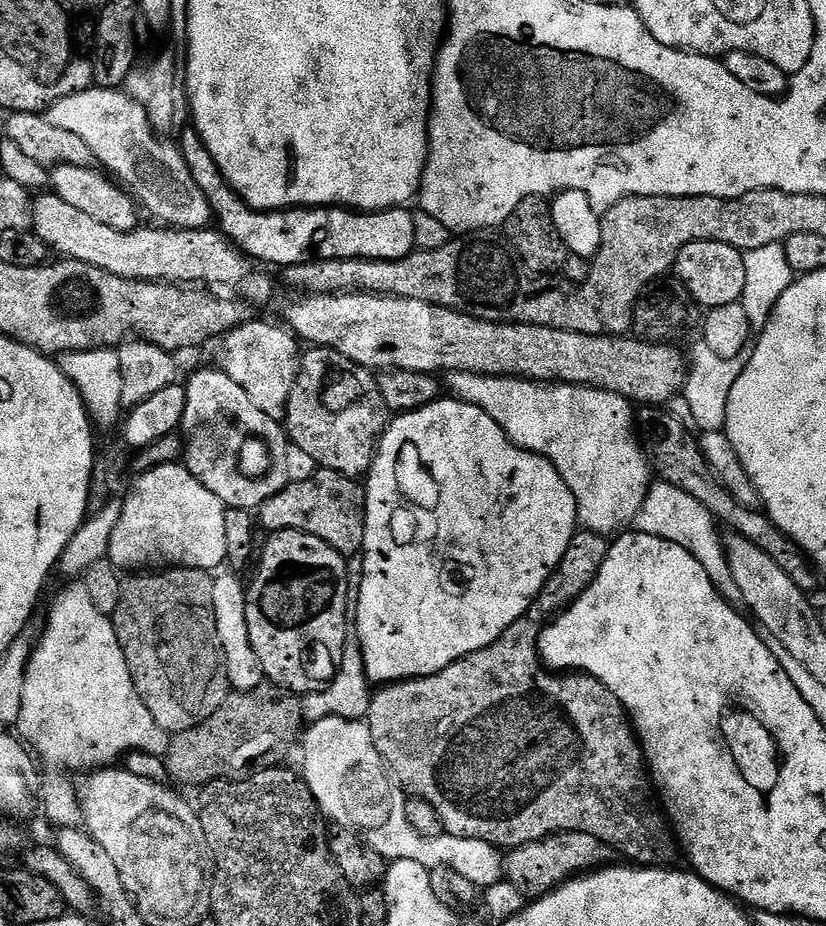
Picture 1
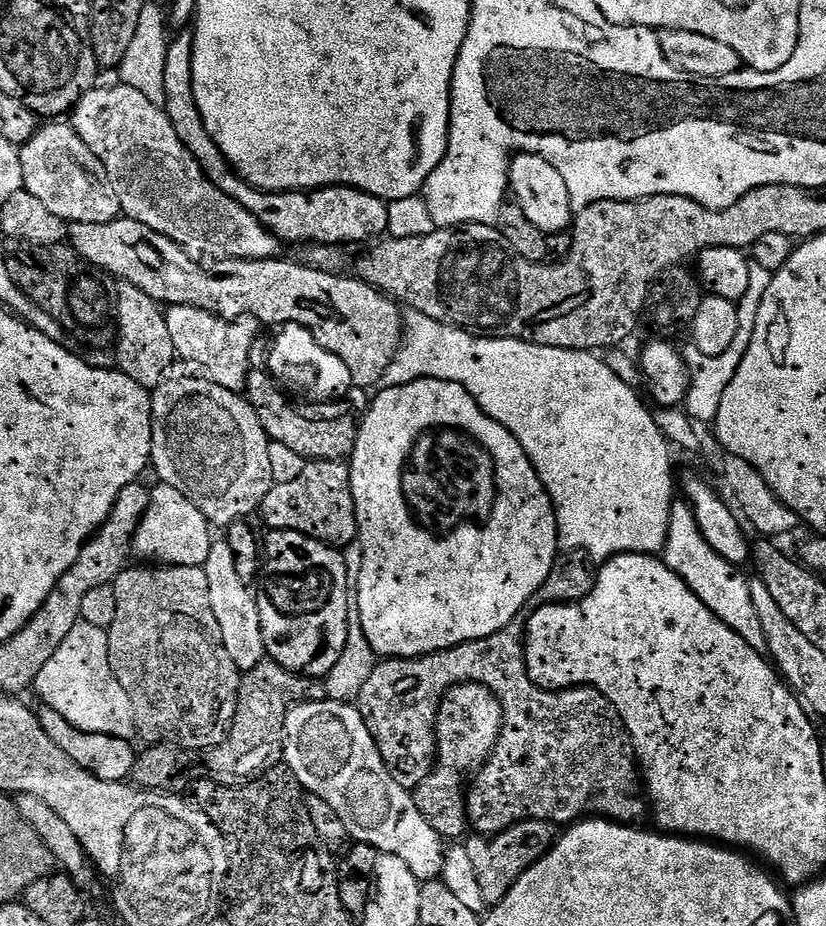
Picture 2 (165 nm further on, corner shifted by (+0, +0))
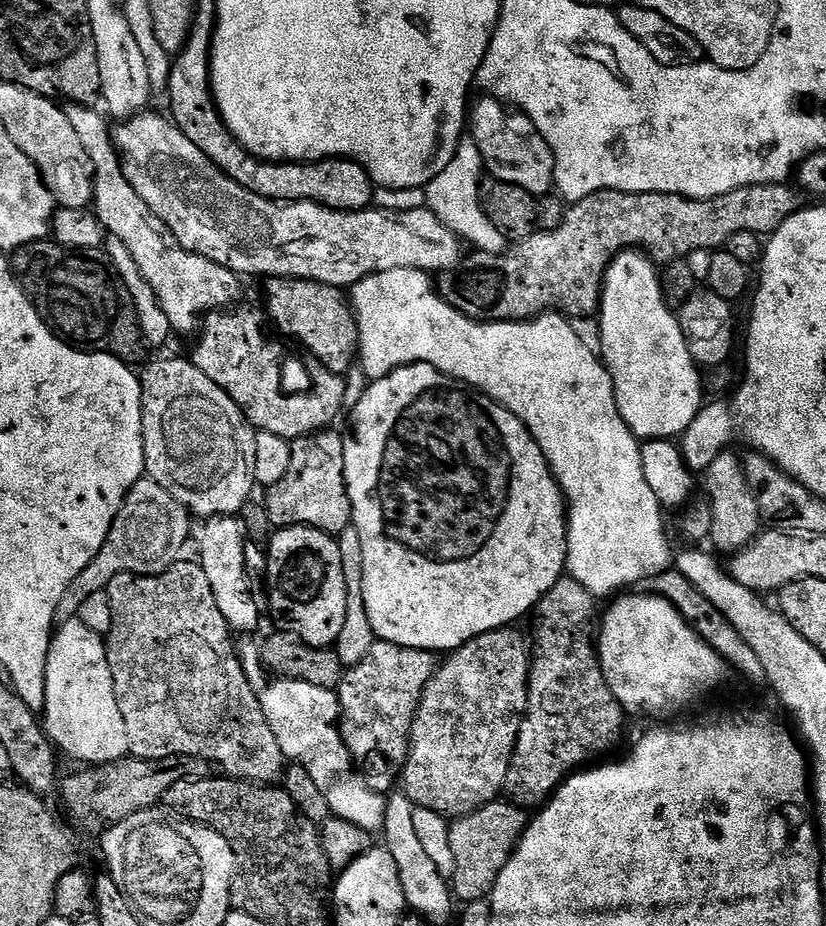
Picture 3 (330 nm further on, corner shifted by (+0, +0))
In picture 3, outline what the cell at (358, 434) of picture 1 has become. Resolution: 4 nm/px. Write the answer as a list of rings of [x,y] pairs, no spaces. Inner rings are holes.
[[[235,308],[212,310],[203,317],[202,327],[195,337],[196,349],[190,353],[192,363],[202,370],[202,374],[206,374],[206,378],[210,378],[210,382],[222,386],[222,390],[234,398],[253,428],[261,432],[278,434],[278,438],[291,442],[331,429],[340,412],[345,411],[345,377],[316,366],[311,369],[312,387],[308,392],[284,393],[281,365],[286,359],[286,352],[283,346],[275,344],[264,333],[265,317],[262,312],[260,317],[256,308]]]

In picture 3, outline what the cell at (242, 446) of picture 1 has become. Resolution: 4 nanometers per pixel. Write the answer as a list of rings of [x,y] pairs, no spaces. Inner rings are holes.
[[[191,359],[156,360],[153,364],[147,364],[143,365],[144,372],[139,373],[140,389],[144,392],[142,434],[144,435],[144,470],[147,479],[162,486],[162,490],[166,490],[178,503],[183,504],[193,517],[236,516],[244,504],[253,499],[252,488],[257,487],[254,478],[254,442],[256,441],[257,429],[253,428],[252,423],[242,414],[242,410],[236,405],[234,398],[230,398],[230,394],[226,394],[226,390],[222,390],[222,386],[210,382],[210,378],[206,378],[206,374],[202,374],[202,370],[198,370],[198,366],[193,364]]]

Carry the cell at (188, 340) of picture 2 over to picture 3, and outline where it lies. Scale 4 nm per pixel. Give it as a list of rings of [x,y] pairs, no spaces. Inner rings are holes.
[[[72,104],[67,109],[67,114],[79,141],[85,146],[93,162],[95,216],[108,236],[122,238],[130,254],[134,254],[134,262],[138,262],[142,278],[150,282],[162,310],[166,310],[166,318],[170,318],[173,333],[195,333],[201,314],[223,309],[236,302],[231,300],[240,296],[241,277],[226,266],[218,266],[218,262],[210,262],[210,258],[186,250],[178,242],[178,238],[174,238],[166,222],[162,222],[162,218],[158,218],[158,214],[150,210],[150,206],[138,196],[138,190],[134,190],[134,186],[126,178],[120,165],[120,154],[116,151],[113,129],[110,124],[108,128],[109,121],[103,115],[100,117],[94,109],[92,106]]]

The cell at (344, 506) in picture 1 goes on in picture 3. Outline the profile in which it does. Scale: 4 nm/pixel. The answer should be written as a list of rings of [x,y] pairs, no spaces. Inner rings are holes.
[[[325,430],[291,441],[291,446],[290,470],[266,492],[270,522],[276,528],[306,526],[329,534],[346,530],[352,524],[352,503],[344,473],[344,436]]]

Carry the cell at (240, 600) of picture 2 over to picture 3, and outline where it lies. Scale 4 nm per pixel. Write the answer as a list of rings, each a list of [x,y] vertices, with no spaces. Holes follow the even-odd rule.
[[[214,516],[205,519],[203,524],[198,562],[206,570],[206,578],[210,578],[210,590],[214,590],[218,610],[222,610],[222,618],[226,618],[233,633],[252,632],[260,624],[260,608],[252,597],[252,584],[248,581],[250,568],[243,556],[246,541],[244,526],[236,516]]]

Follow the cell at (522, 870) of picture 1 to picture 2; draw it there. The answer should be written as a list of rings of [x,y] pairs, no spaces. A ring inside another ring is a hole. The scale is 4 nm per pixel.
[[[523,820],[494,837],[469,835],[464,848],[470,856],[473,873],[478,878],[479,889],[482,890],[486,904],[495,906],[504,901],[506,894],[518,882],[518,878],[522,878],[522,874],[526,874],[530,866],[534,866],[548,855],[550,849],[556,845],[557,839],[557,825],[548,820]]]

